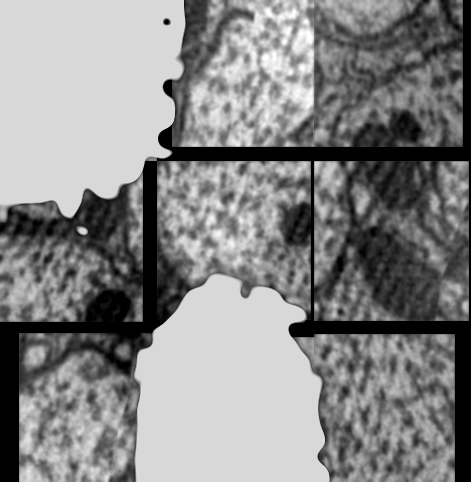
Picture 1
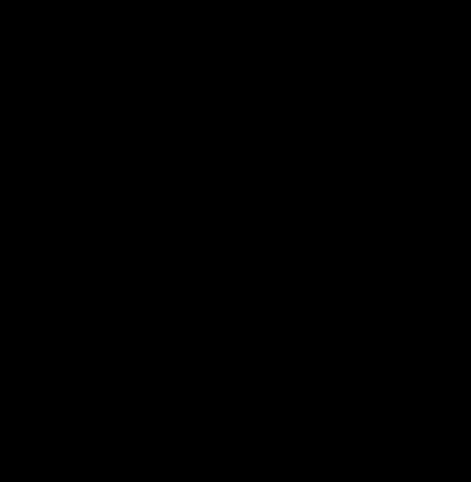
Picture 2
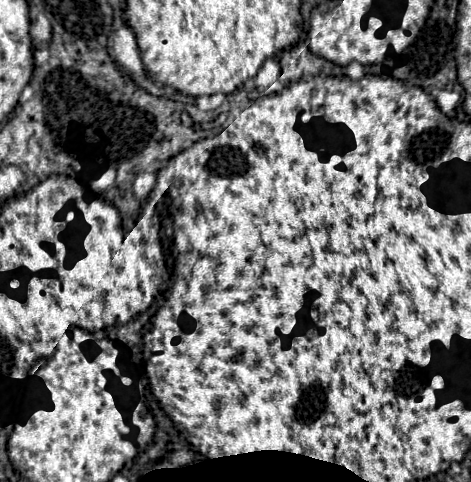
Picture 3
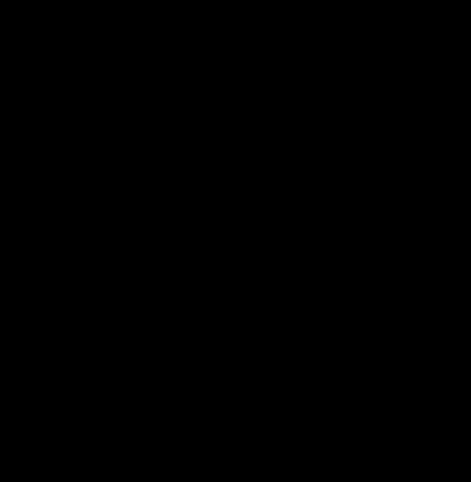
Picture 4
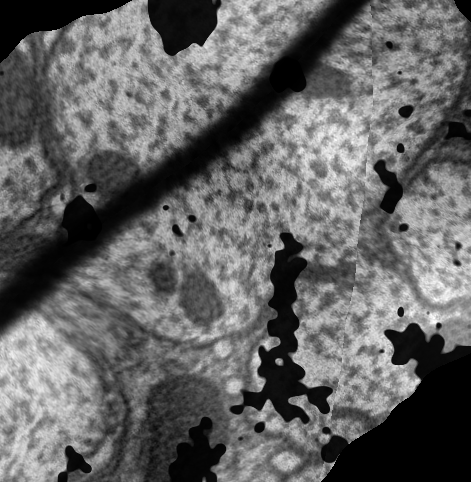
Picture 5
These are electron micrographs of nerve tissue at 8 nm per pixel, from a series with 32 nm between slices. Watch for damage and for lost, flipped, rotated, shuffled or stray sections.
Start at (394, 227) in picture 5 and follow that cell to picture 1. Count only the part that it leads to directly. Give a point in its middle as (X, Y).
(267, 78)

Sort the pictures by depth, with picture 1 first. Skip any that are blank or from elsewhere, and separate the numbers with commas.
1, 5, 3

